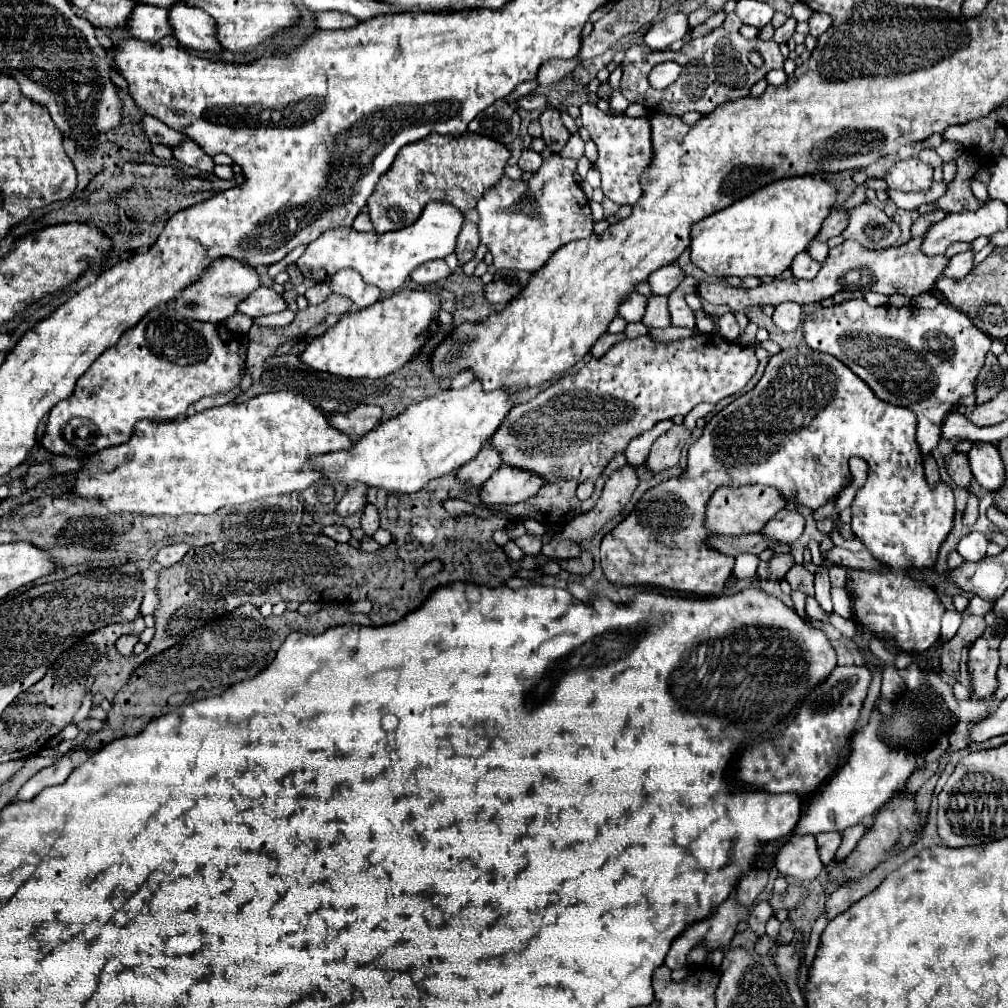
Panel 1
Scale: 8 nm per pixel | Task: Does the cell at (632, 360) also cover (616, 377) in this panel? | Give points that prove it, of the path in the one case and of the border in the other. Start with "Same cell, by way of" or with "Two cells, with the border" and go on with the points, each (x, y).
Same cell, by way of (627, 371)

